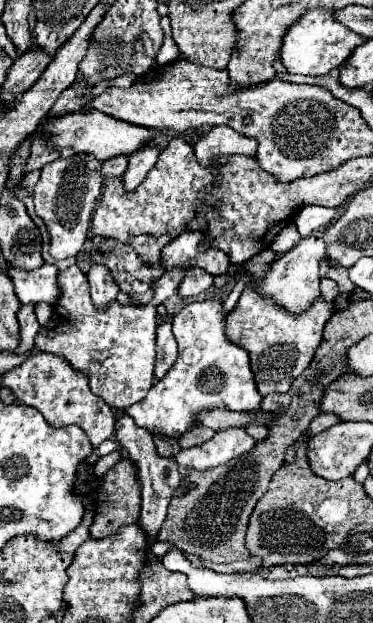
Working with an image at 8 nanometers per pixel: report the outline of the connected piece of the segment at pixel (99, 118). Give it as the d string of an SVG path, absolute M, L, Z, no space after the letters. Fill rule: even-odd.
M91 110L91 114L75 112L75 114L65 114L65 116L59 116L59 118L47 118L45 124L41 124L37 130L41 134L49 134L49 138L47 140L33 140L31 156L27 160L25 172L41 170L41 166L45 166L47 162L53 162L57 158L57 156L45 154L49 144L53 148L57 148L61 152L61 156L65 156L65 158L69 154L75 154L75 152L89 152L89 154L95 154L95 158L99 158L101 162L105 162L105 160L111 160L119 154L131 156L141 146L145 146L153 140L153 130L151 128L127 124L127 122L111 118L109 114L103 114L103 112L97 112L97 110Z

